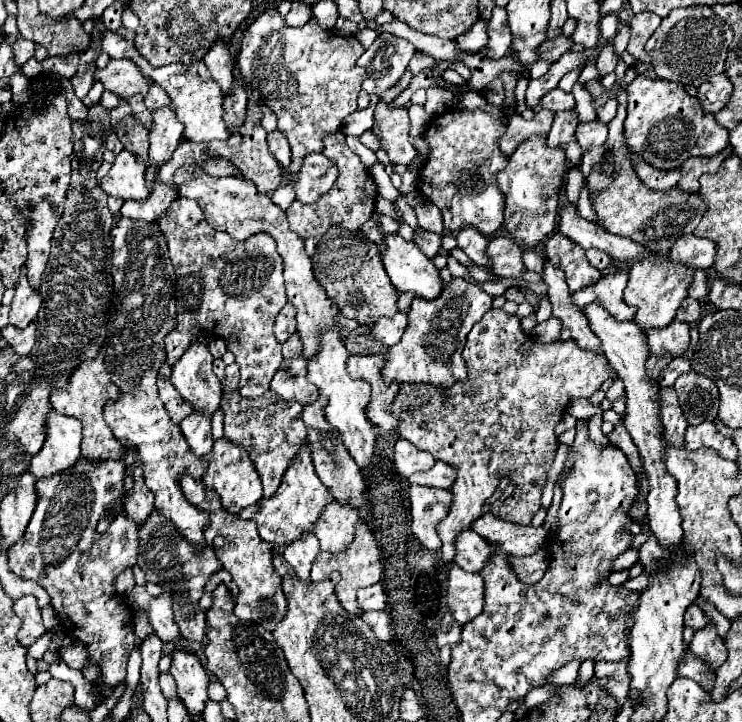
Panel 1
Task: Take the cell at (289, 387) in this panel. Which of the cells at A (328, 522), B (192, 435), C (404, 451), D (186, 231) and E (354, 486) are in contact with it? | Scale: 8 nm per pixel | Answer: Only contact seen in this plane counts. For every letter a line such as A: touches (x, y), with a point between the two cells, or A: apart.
A: apart
B: apart
C: apart
D: touches (274, 373)
E: touches (311, 402)

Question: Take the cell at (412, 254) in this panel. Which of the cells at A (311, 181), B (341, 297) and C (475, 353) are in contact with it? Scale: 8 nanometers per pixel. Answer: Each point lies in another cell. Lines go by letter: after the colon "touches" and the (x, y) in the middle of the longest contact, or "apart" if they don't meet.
A: apart
B: touches (386, 271)
C: apart

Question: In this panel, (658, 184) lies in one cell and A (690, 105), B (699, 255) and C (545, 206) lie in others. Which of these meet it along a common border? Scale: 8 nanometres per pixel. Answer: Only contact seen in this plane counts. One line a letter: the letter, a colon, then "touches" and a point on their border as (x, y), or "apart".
A: touches (655, 167)
B: apart
C: apart

